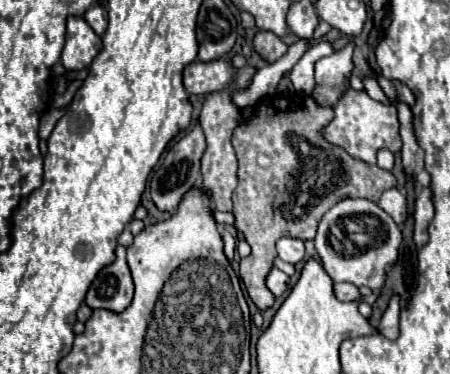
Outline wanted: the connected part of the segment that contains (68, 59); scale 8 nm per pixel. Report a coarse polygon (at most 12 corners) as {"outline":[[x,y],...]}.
{"outline":[[68,18],[60,58],[68,72],[90,66],[100,36],[84,18]]}

